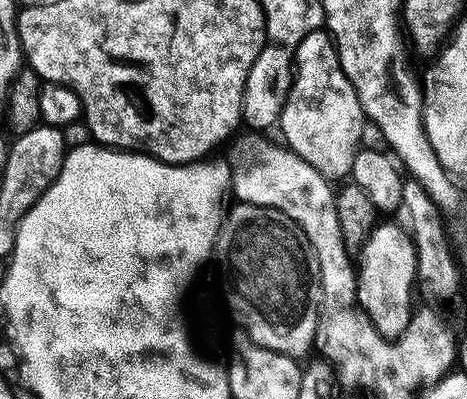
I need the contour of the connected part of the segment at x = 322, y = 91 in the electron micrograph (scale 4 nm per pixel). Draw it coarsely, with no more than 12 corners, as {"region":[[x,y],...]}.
{"region":[[327,29],[294,47],[283,141],[347,179],[364,109]]}

